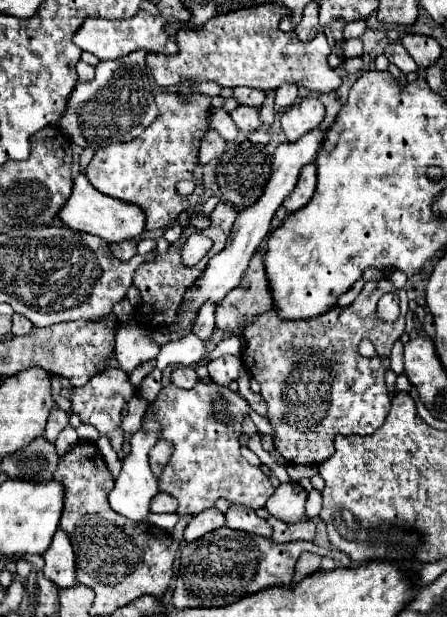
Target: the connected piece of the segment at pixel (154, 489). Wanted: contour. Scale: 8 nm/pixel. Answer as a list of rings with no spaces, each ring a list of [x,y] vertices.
[[[149,419],[147,425],[143,425],[137,433],[131,435],[131,455],[125,457],[121,475],[115,481],[113,491],[109,493],[111,509],[131,521],[145,521],[149,515],[151,499],[159,493],[159,481],[157,481],[157,475],[151,471],[149,457],[147,457],[149,449],[157,443],[157,439],[159,439],[159,423],[155,419]]]

